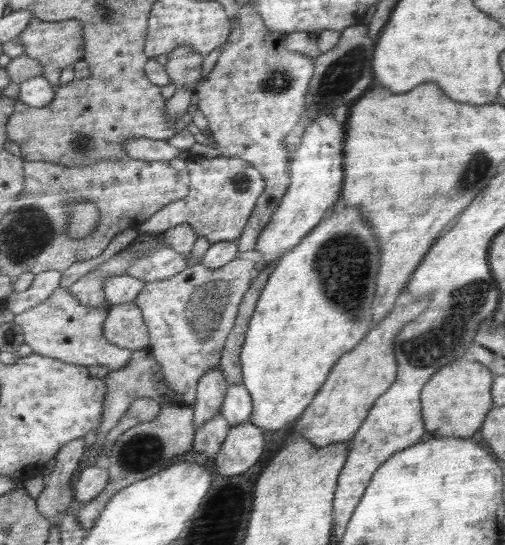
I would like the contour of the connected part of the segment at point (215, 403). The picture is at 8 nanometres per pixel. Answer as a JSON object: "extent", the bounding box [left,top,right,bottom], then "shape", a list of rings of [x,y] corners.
{"extent":[191,367,230,429],"shape":[[[220,367],[208,372],[200,381],[200,400],[191,406],[193,423],[197,429],[201,424],[220,413],[229,394],[230,382],[224,377]]]}

